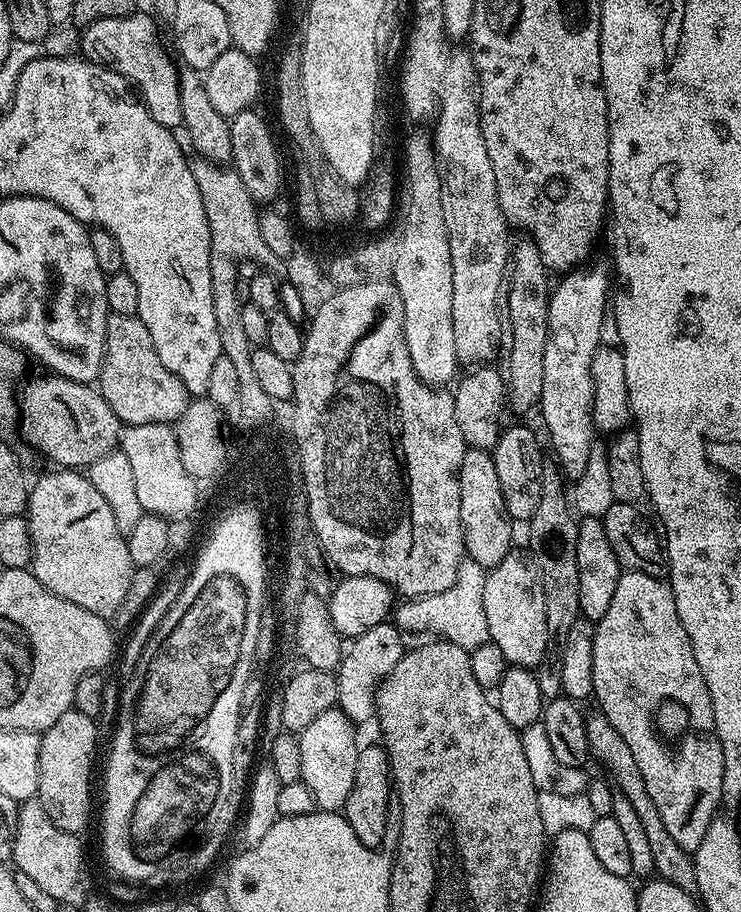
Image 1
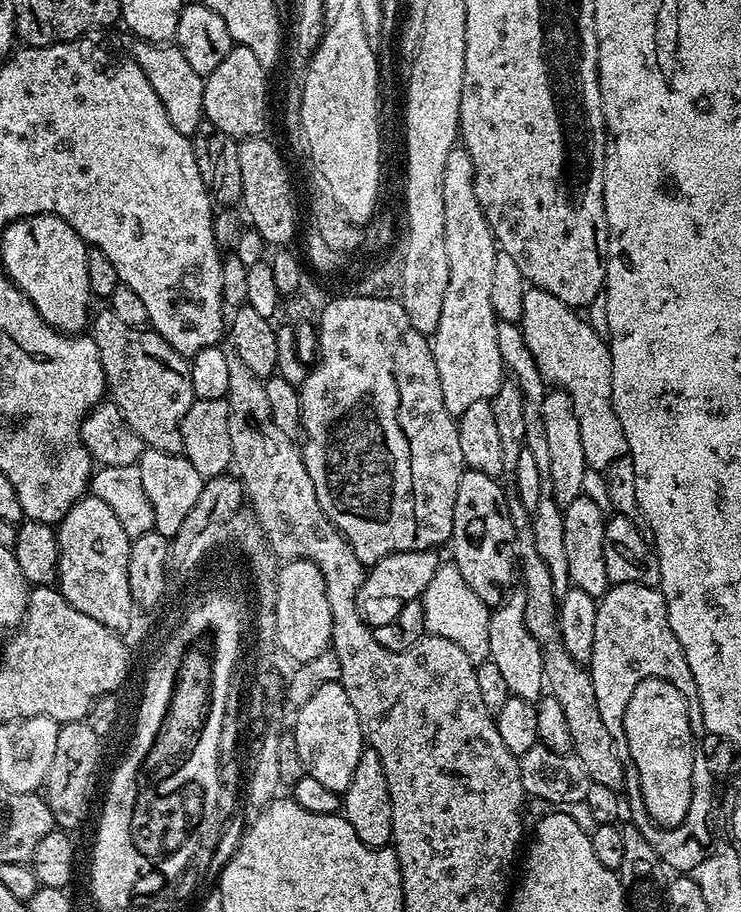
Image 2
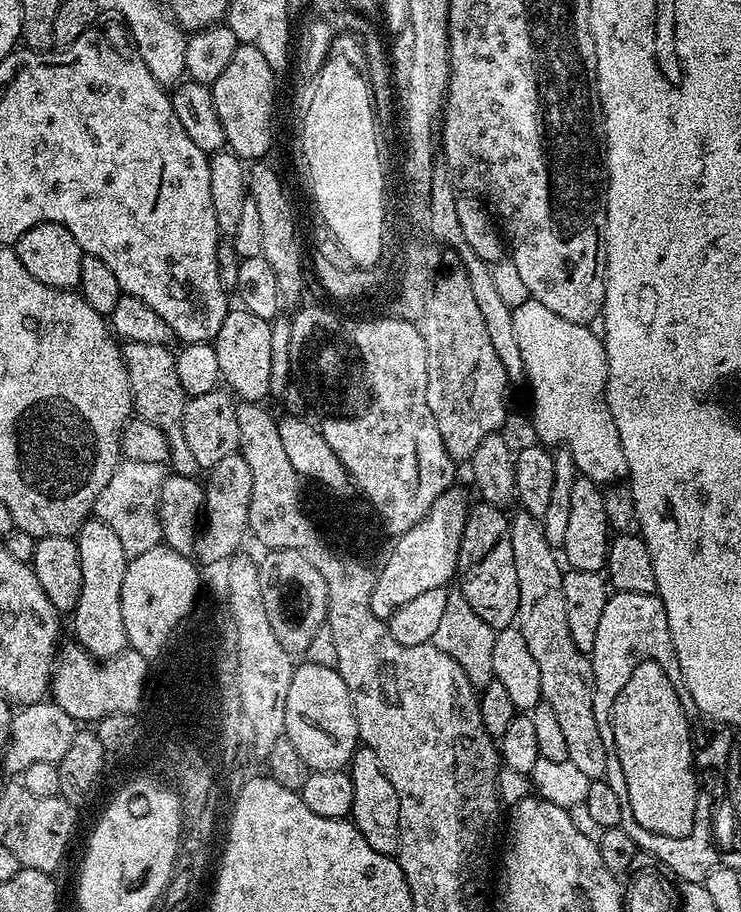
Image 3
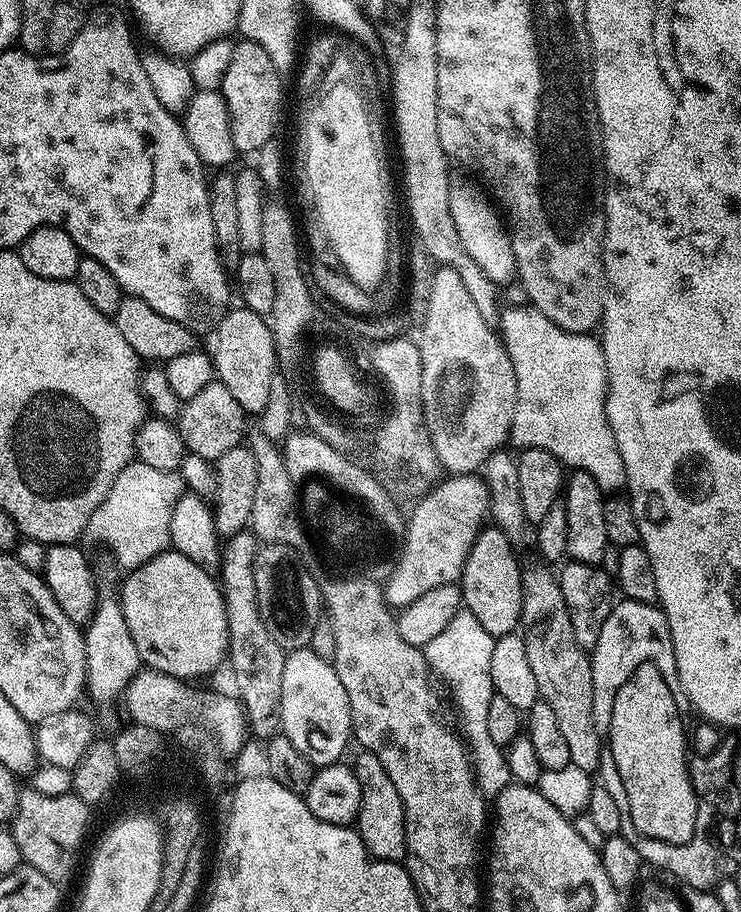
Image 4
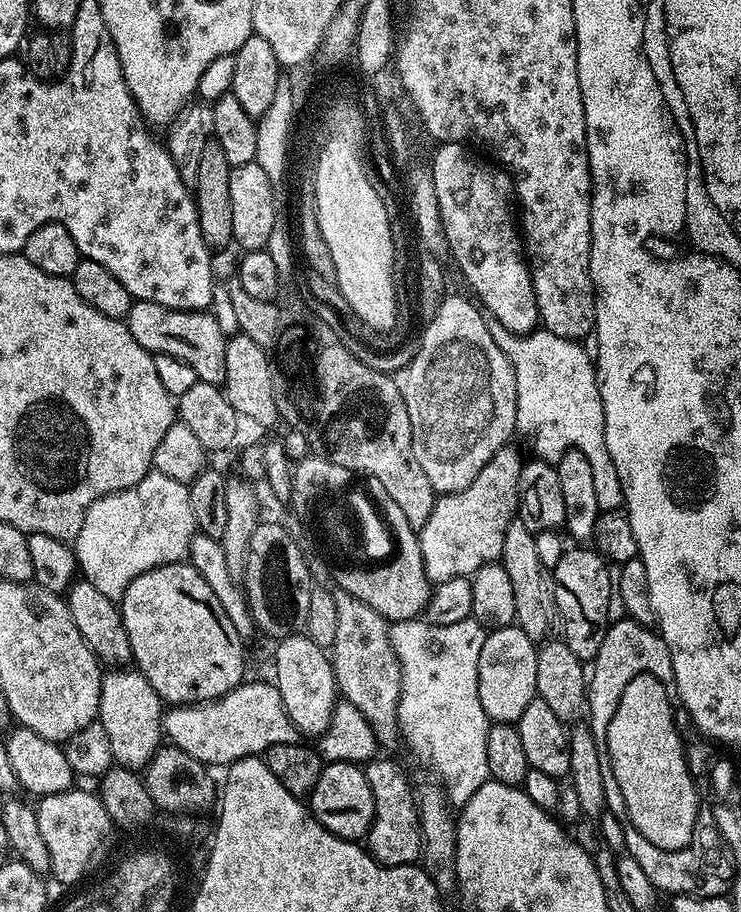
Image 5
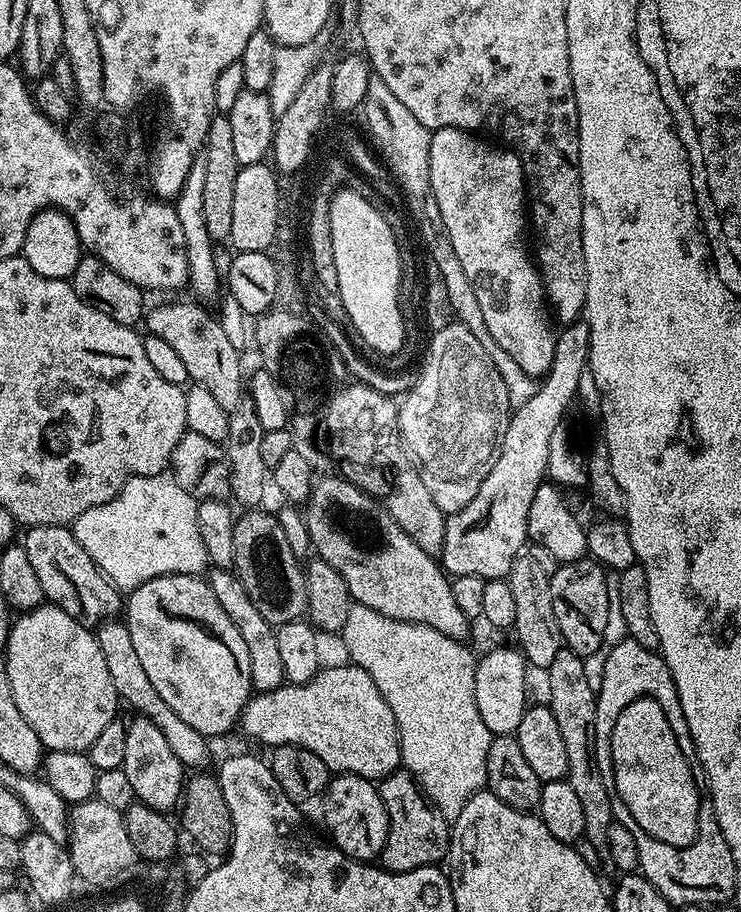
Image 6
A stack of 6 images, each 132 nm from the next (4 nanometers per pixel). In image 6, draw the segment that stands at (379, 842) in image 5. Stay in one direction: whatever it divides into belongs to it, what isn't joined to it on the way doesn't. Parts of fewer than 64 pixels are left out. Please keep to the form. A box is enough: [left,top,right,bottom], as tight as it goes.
[378,770,450,872]

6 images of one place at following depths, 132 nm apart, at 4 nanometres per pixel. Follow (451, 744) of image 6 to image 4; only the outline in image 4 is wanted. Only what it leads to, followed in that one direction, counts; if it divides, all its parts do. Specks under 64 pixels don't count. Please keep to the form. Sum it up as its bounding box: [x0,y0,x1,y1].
[422,610,513,798]

